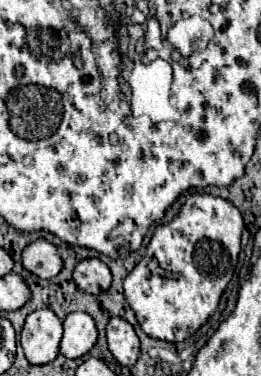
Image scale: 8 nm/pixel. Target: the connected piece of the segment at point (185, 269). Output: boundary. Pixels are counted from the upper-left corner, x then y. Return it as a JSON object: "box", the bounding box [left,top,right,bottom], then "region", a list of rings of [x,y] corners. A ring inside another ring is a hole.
{"box":[124,194,244,344],"region":[[[192,194],[188,200],[188,210],[180,212],[170,224],[164,224],[156,230],[144,258],[124,280],[126,302],[136,314],[144,334],[176,344],[184,342],[208,320],[208,316],[218,308],[220,296],[234,274],[234,264],[238,262],[240,254],[242,230],[244,222],[238,208],[224,198],[214,198],[208,194]]]}

